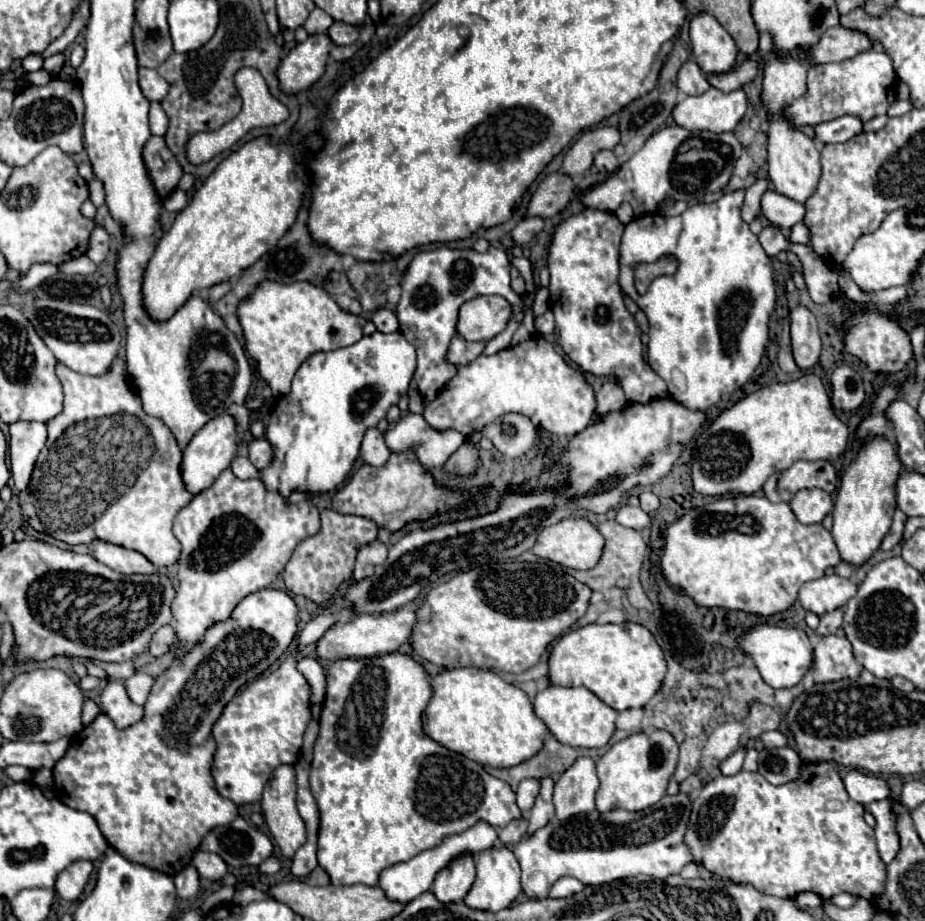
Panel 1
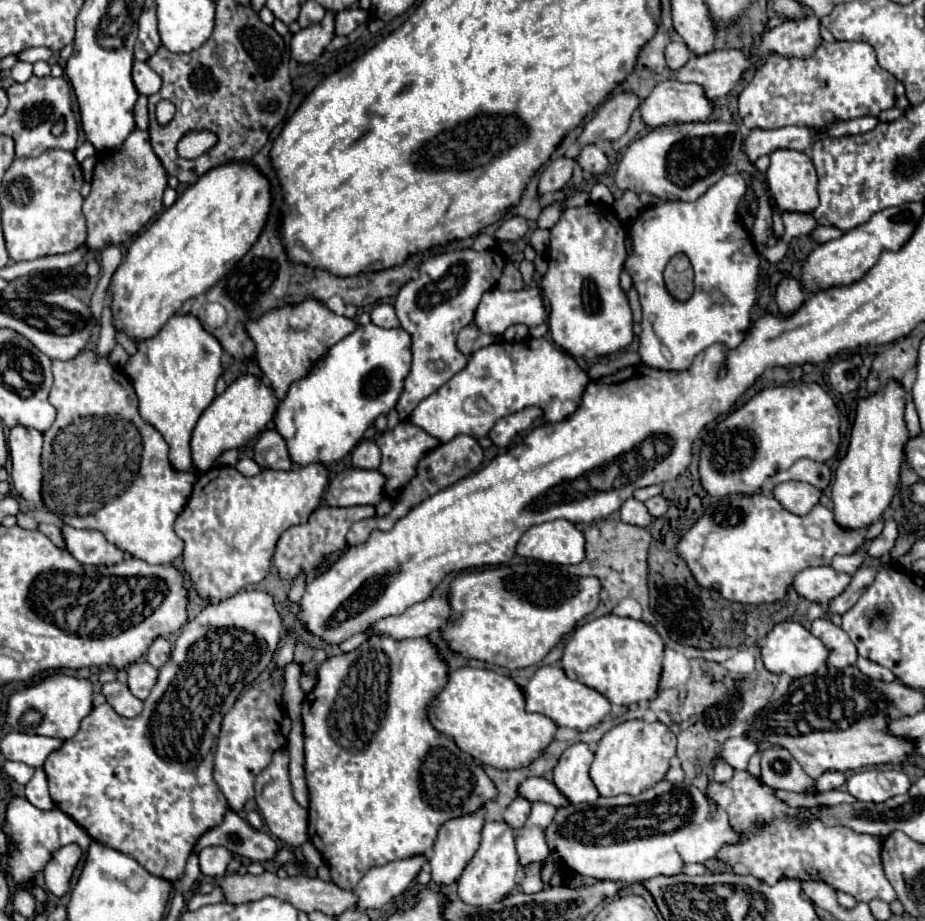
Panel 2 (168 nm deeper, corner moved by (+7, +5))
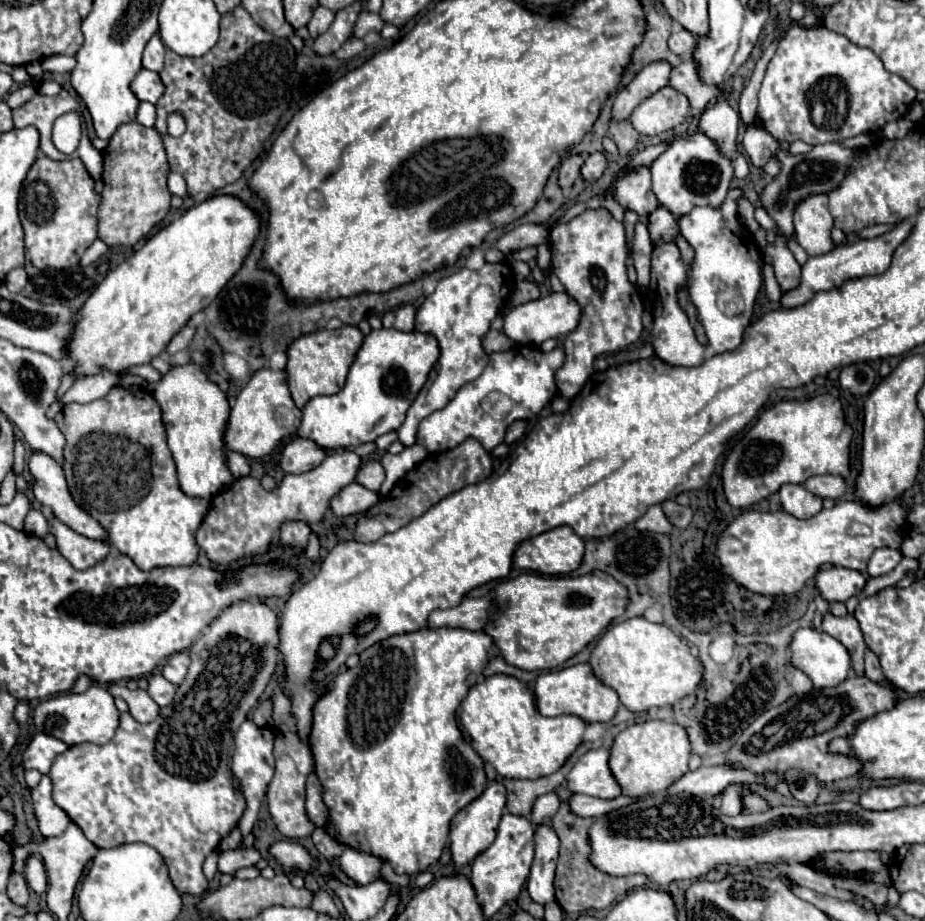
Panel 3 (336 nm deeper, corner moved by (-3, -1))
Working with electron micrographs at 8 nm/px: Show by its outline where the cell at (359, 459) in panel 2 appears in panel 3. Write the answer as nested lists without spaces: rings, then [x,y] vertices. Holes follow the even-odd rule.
[[[378,460],[366,462],[366,464],[360,468],[360,472],[358,472],[358,476],[356,476],[356,482],[362,484],[364,488],[372,490],[372,492],[380,492],[380,486],[382,486],[382,482],[384,482],[382,464],[380,464]]]

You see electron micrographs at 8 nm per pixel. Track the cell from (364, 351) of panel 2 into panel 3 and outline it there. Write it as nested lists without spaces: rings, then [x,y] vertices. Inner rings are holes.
[[[372,330],[350,366],[346,386],[334,396],[316,396],[302,410],[300,438],[314,440],[326,450],[338,446],[358,446],[374,442],[378,436],[398,430],[406,418],[406,410],[428,380],[430,370],[438,362],[440,346],[432,334]],[[412,398],[412,400],[410,400]],[[410,400],[410,402],[408,402]]]

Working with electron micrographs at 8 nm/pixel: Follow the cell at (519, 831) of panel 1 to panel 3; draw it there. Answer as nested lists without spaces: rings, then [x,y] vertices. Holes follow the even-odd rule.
[[[550,792],[550,794],[540,796],[534,804],[534,810],[532,810],[532,822],[534,824],[548,824],[552,820],[552,816],[558,812],[558,808],[560,808],[558,794]]]

